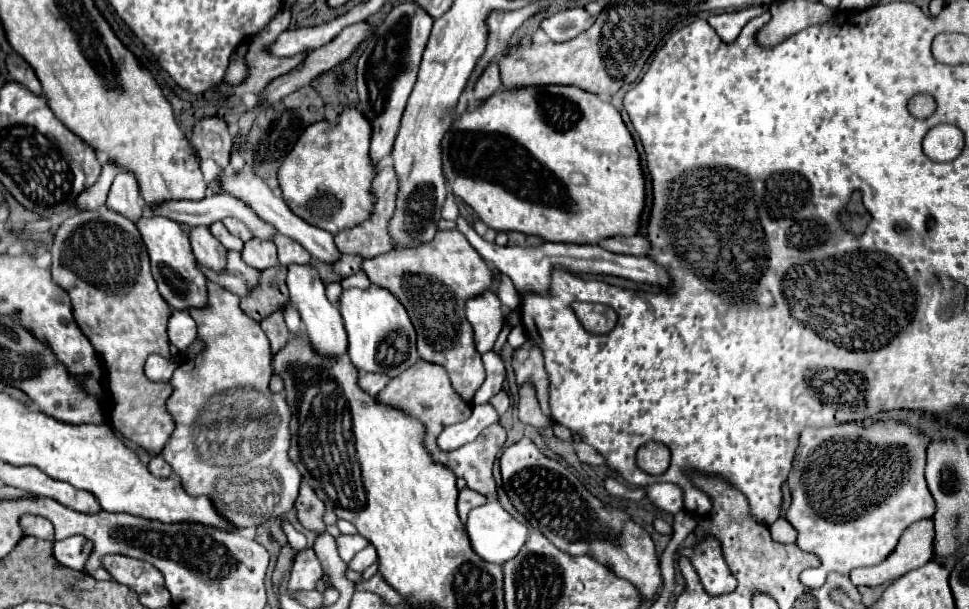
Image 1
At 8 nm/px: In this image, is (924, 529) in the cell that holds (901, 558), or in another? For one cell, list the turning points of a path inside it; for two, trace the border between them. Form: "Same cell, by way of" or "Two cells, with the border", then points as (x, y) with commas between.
Same cell, by way of (915, 547)

